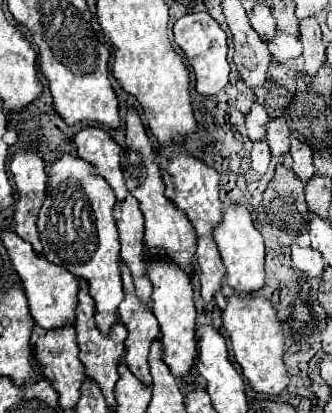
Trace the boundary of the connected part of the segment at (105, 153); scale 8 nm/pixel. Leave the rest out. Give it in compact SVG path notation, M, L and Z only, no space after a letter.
M86 127L74 137L78 157L92 165L92 175L104 177L114 189L116 199L124 201L128 191L120 171L120 145L98 127Z

